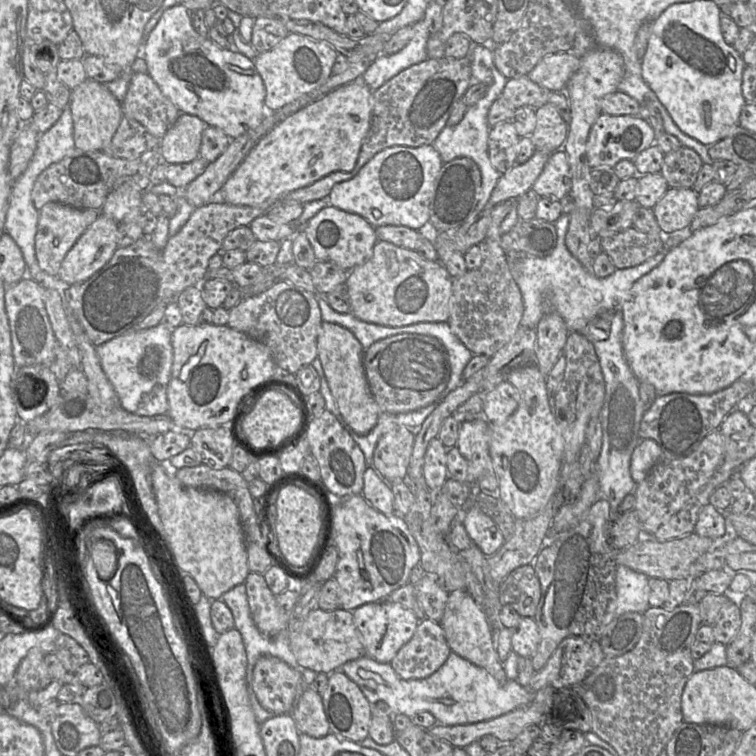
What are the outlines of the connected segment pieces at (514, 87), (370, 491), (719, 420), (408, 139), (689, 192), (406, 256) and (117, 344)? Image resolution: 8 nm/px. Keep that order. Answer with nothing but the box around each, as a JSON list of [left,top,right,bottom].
[[501,75,550,109],[363,466,395,515],[639,372,755,459],[280,58,473,204],[652,187,699,233],[345,241,453,327],[96,321,173,416]]

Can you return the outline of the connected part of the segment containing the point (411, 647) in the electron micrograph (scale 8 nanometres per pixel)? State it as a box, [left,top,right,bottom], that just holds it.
[390,618,451,680]

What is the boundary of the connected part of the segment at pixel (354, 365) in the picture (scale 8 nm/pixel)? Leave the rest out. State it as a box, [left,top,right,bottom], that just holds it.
[317,321,381,436]

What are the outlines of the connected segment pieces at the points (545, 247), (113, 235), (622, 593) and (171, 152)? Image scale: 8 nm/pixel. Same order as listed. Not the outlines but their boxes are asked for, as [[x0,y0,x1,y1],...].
[[501,218,557,258],[58,213,118,285],[615,565,649,618],[160,113,208,163]]

